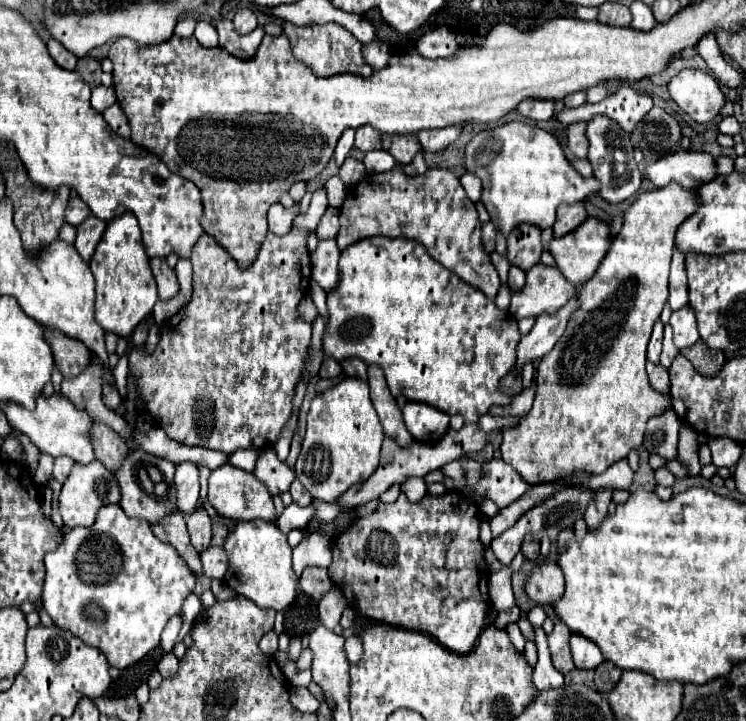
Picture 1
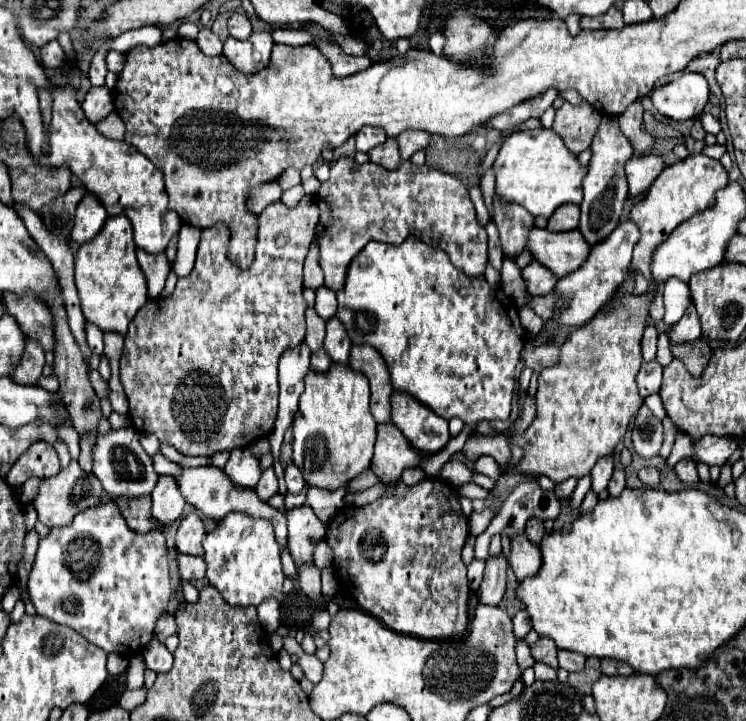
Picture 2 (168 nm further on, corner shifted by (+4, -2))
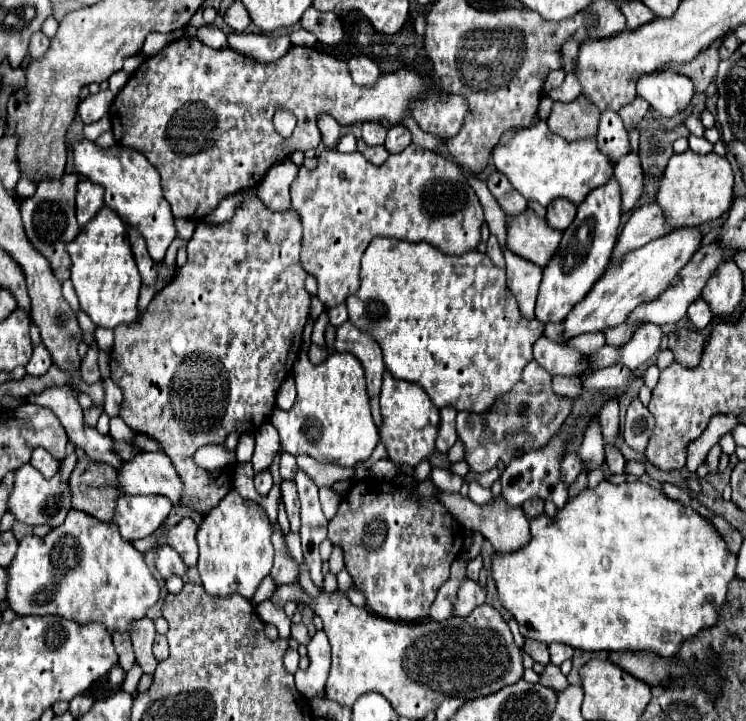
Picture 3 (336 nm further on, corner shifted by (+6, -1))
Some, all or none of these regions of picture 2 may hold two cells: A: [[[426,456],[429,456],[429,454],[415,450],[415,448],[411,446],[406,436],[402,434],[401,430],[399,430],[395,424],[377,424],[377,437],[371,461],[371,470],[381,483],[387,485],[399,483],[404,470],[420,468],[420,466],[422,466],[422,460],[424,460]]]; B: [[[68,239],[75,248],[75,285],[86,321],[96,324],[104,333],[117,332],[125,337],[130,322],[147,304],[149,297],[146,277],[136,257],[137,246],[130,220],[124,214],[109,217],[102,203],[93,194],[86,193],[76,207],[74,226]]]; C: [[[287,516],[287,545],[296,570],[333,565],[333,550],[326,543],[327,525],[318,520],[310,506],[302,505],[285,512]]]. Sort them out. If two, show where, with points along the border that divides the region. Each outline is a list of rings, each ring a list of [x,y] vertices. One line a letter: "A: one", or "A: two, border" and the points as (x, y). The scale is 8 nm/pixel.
A: one
B: two, border (109, 217), (95, 236), (75, 248)
C: two, border (324, 539), (313, 549), (313, 562), (315, 565)

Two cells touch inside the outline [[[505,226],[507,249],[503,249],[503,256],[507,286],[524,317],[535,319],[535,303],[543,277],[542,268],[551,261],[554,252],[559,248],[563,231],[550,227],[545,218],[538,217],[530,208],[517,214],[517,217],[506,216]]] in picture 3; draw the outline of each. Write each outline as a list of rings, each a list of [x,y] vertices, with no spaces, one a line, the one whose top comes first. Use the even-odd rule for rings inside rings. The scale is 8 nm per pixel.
[[[530,208],[517,217],[506,216],[505,226],[507,249],[540,268],[551,261],[562,240],[563,231],[550,227]]]
[[[503,249],[507,286],[527,319],[535,319],[535,303],[542,281],[542,268],[508,249]]]

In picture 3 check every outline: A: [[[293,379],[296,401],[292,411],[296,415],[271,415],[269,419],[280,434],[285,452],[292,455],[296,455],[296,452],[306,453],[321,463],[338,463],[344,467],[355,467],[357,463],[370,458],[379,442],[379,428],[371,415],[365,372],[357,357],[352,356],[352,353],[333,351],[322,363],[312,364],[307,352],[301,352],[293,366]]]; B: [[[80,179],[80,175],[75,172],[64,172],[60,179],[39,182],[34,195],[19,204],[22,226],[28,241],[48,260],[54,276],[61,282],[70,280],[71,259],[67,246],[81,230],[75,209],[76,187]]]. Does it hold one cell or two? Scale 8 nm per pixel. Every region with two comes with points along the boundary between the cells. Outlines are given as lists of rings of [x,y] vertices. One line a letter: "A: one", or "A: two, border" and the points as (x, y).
A: one
B: one

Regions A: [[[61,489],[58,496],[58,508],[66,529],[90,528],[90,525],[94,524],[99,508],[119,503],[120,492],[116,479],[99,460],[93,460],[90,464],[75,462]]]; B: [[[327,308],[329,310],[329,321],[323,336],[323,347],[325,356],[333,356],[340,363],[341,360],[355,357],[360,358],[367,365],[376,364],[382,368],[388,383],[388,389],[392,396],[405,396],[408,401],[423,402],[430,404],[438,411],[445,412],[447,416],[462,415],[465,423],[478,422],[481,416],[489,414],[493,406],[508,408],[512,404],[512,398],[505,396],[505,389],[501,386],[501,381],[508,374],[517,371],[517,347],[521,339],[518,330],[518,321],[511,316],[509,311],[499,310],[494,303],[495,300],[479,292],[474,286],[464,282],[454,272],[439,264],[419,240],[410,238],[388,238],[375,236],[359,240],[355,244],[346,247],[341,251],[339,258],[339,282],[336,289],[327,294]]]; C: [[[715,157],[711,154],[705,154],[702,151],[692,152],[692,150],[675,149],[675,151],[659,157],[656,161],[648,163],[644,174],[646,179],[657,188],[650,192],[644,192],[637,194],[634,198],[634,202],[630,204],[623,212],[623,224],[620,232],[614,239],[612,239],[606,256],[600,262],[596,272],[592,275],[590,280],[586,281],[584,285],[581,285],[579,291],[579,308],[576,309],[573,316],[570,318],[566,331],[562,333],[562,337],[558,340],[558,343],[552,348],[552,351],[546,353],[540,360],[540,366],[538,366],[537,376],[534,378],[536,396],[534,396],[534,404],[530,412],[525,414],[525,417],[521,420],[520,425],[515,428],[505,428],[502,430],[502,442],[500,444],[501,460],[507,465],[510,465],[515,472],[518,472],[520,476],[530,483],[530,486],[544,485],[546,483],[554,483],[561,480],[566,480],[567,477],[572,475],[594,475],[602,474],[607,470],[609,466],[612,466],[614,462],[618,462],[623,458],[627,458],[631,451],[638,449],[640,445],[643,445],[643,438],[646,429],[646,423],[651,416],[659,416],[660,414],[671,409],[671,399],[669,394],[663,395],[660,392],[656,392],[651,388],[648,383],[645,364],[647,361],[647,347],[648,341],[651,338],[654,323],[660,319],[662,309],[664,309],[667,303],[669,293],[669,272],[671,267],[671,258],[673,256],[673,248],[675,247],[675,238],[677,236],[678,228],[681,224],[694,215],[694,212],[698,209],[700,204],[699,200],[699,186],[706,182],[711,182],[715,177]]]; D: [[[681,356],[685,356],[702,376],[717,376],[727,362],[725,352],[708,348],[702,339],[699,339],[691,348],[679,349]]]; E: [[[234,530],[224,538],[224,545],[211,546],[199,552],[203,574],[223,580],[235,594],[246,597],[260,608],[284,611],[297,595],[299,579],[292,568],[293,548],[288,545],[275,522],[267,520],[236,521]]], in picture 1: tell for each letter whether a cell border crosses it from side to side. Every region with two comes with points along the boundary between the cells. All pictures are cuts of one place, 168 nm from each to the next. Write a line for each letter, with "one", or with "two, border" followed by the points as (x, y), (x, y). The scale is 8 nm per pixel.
A: one
B: one
C: two, border (657, 187), (671, 182), (680, 183), (684, 187), (698, 187)
D: one
E: two, border (221, 547), (226, 557), (226, 571), (223, 579)

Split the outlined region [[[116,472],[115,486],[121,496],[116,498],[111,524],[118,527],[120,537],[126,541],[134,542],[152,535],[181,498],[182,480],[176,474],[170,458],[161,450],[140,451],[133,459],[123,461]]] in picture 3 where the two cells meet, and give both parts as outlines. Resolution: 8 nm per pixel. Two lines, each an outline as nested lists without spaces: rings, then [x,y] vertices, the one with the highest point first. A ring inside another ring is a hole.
[[[161,450],[140,451],[116,472],[115,486],[121,495],[164,495],[173,505],[180,502],[182,480]]]
[[[121,495],[116,498],[111,524],[119,529],[120,537],[126,541],[134,542],[152,535],[168,517],[173,503],[164,495]]]

